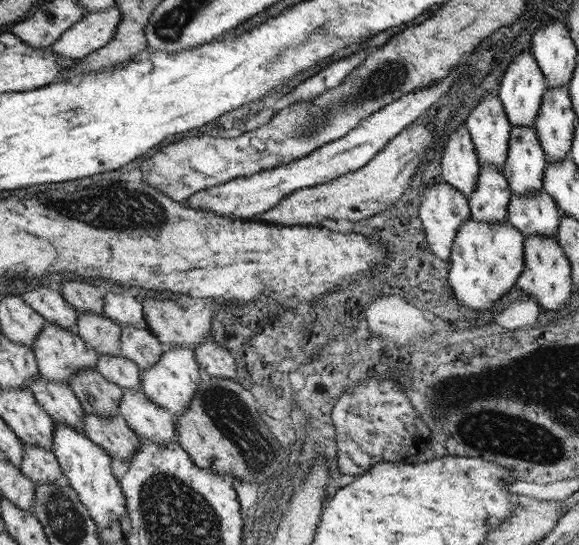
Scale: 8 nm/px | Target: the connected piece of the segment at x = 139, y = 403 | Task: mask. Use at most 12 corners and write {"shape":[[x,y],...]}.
{"shape":[[124,389],[118,417],[140,439],[176,441],[176,415]]}

